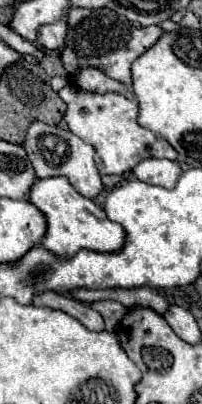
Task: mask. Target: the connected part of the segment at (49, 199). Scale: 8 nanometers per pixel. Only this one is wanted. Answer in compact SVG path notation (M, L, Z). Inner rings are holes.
M49 177L39 179L29 193L29 201L45 213L47 217L47 235L43 247L57 257L73 257L77 251L87 249L95 253L117 253L125 245L125 229L119 223L107 219L105 211L91 199L75 191L67 177Z

